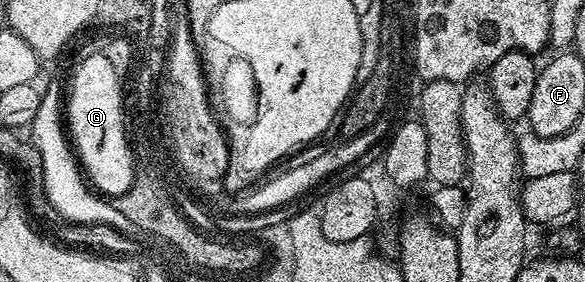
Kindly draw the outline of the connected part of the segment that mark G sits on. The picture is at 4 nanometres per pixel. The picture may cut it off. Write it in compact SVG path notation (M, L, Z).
M102 55L87 57L79 64L73 72L73 89L67 92L67 132L88 183L106 197L122 196L132 186L134 161L129 138L121 131L121 112L117 112L117 80Z

